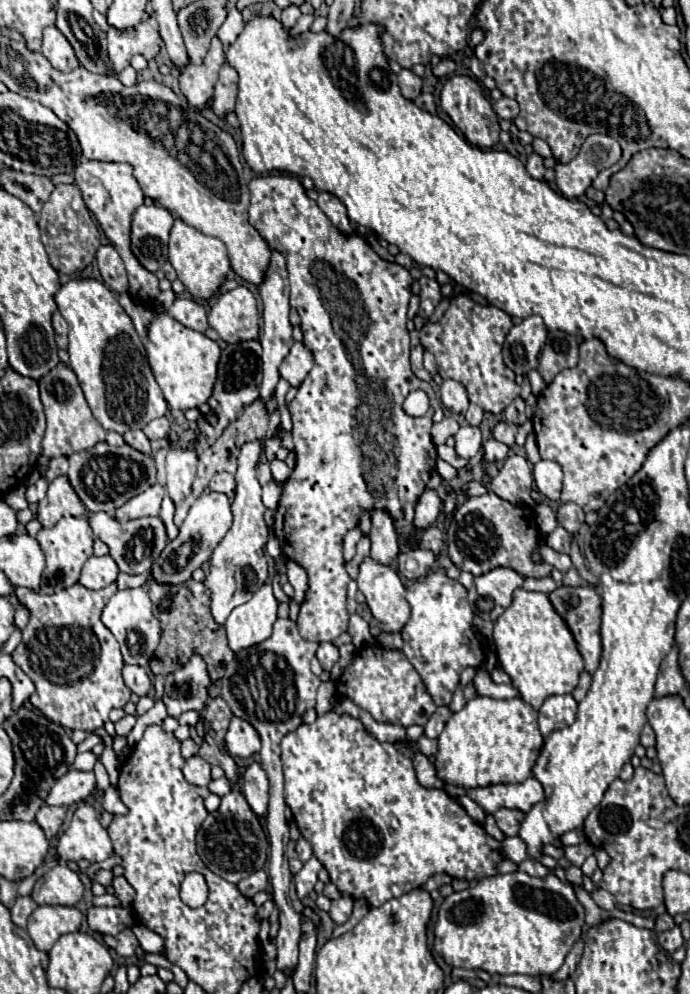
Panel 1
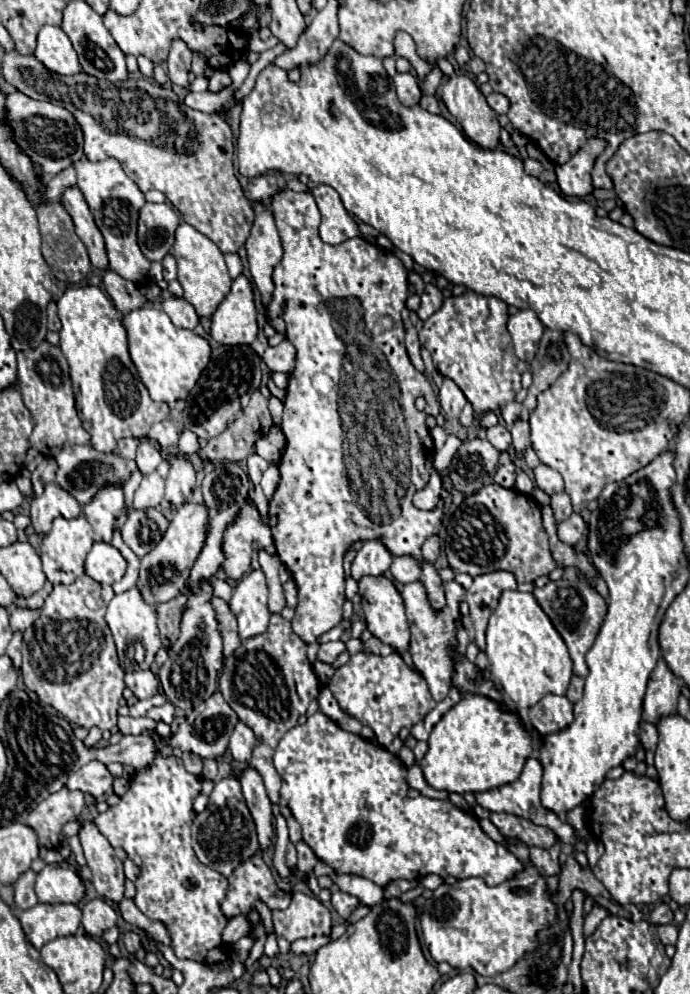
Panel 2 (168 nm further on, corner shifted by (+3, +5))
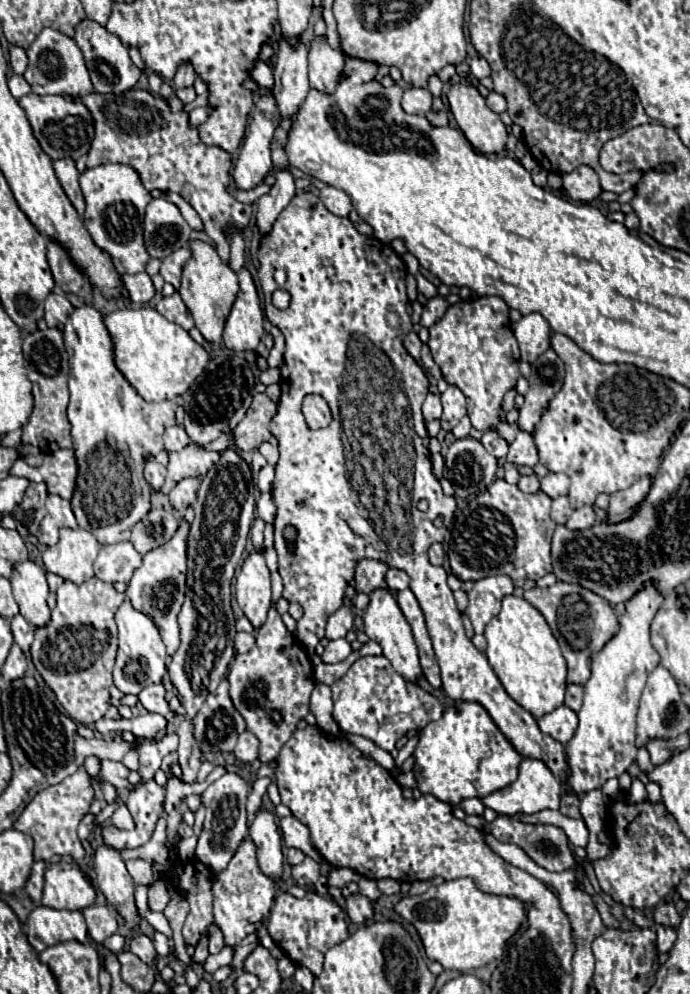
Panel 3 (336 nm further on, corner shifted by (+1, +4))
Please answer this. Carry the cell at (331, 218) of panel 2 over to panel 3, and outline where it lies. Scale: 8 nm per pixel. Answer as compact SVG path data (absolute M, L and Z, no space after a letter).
M323 187L319 193L319 199L337 217L349 217L349 213L353 209L349 195L341 189L335 189L335 187Z

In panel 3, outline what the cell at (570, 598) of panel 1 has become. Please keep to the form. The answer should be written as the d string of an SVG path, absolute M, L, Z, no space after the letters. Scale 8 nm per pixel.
M559 581L547 589L533 587L525 591L525 599L547 619L555 639L559 641L563 657L569 667L567 683L583 685L589 679L589 665L593 651L599 651L615 635L619 627L611 605L597 593L581 587L579 583L565 583L565 581Z

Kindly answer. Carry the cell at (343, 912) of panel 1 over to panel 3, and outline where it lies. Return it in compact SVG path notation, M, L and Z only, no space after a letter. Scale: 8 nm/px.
M359 893L347 897L347 901L345 901L345 911L347 911L349 919L351 919L353 923L357 923L357 925L373 919L373 905L371 905L371 901L369 901L367 897L359 895Z

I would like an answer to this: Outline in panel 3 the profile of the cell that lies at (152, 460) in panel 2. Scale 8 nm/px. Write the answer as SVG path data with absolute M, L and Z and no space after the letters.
M149 461L149 463L145 465L145 481L147 481L151 487L161 487L163 477L165 477L165 471L163 471L163 467L157 465L155 461Z

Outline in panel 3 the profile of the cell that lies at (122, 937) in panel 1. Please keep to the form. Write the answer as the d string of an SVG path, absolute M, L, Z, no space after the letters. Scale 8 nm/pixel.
M135 935L131 939L129 949L131 949L131 953L135 953L145 963L153 963L155 961L157 953L155 953L155 947L153 947L153 943L151 943L151 939L147 935Z

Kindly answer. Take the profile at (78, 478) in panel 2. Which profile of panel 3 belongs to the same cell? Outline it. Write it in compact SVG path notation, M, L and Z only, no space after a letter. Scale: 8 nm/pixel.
M61 449L57 453L49 453L39 469L43 477L47 479L45 483L49 493L57 493L63 499L73 497L75 479L79 473L73 449Z

